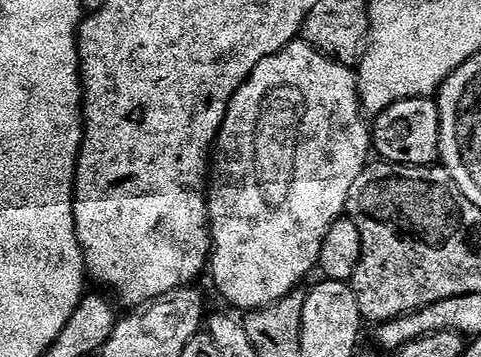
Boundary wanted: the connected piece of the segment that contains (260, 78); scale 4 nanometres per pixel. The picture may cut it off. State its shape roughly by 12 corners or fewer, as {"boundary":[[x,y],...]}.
{"boundary":[[292,40],[209,157],[209,275],[267,308],[372,152],[348,65]]}

